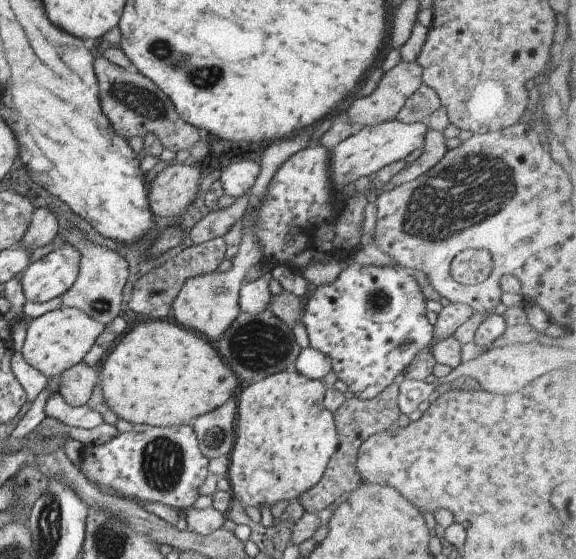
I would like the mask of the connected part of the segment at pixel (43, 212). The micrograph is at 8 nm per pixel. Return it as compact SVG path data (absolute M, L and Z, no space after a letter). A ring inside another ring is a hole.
M40 208L34 211L31 223L18 245L25 247L29 255L37 248L57 241L59 234L59 221L51 209Z

